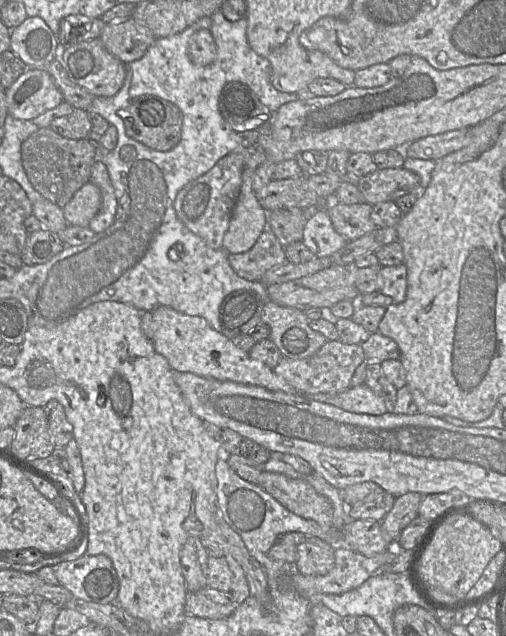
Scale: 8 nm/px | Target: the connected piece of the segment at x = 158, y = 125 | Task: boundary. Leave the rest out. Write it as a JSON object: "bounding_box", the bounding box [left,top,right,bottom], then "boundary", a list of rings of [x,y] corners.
{"bounding_box":[117,95,183,151],"boundary":[[[142,95],[130,100],[127,106],[117,111],[123,120],[128,137],[157,150],[168,151],[181,139],[183,114],[174,103],[156,95]]]}

